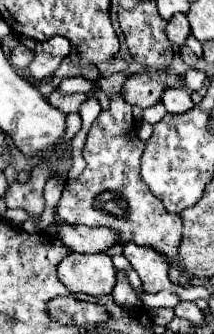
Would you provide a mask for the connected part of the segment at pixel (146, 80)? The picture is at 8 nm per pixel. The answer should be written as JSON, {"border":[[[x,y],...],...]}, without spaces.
{"border":[[[169,67],[167,71],[151,71],[145,69],[141,73],[129,75],[125,85],[121,87],[121,97],[129,105],[137,105],[141,109],[147,109],[161,101],[161,95],[169,87],[183,87],[181,75]]]}

